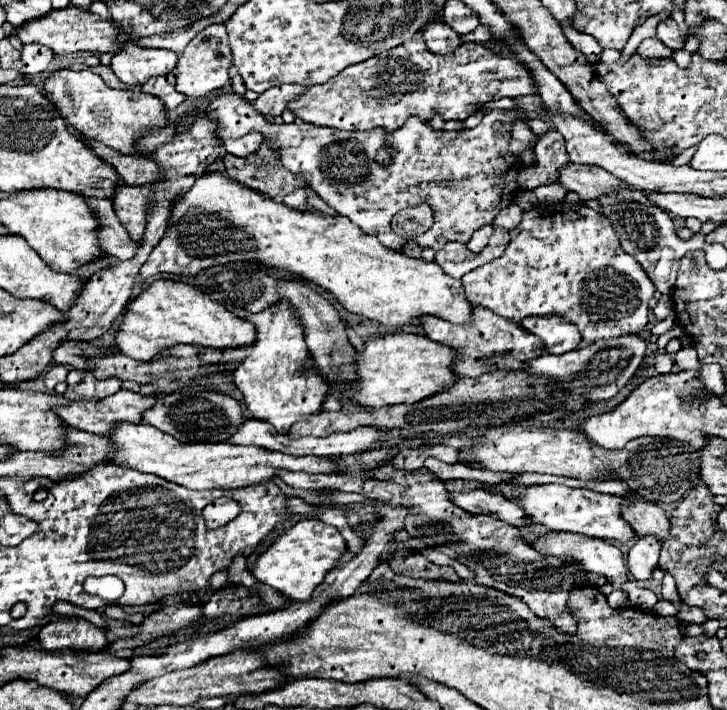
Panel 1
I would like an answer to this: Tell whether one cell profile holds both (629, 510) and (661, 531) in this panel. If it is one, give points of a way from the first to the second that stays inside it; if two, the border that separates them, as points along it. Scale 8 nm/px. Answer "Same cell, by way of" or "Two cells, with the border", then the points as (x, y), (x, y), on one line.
Same cell, by way of (644, 523)

